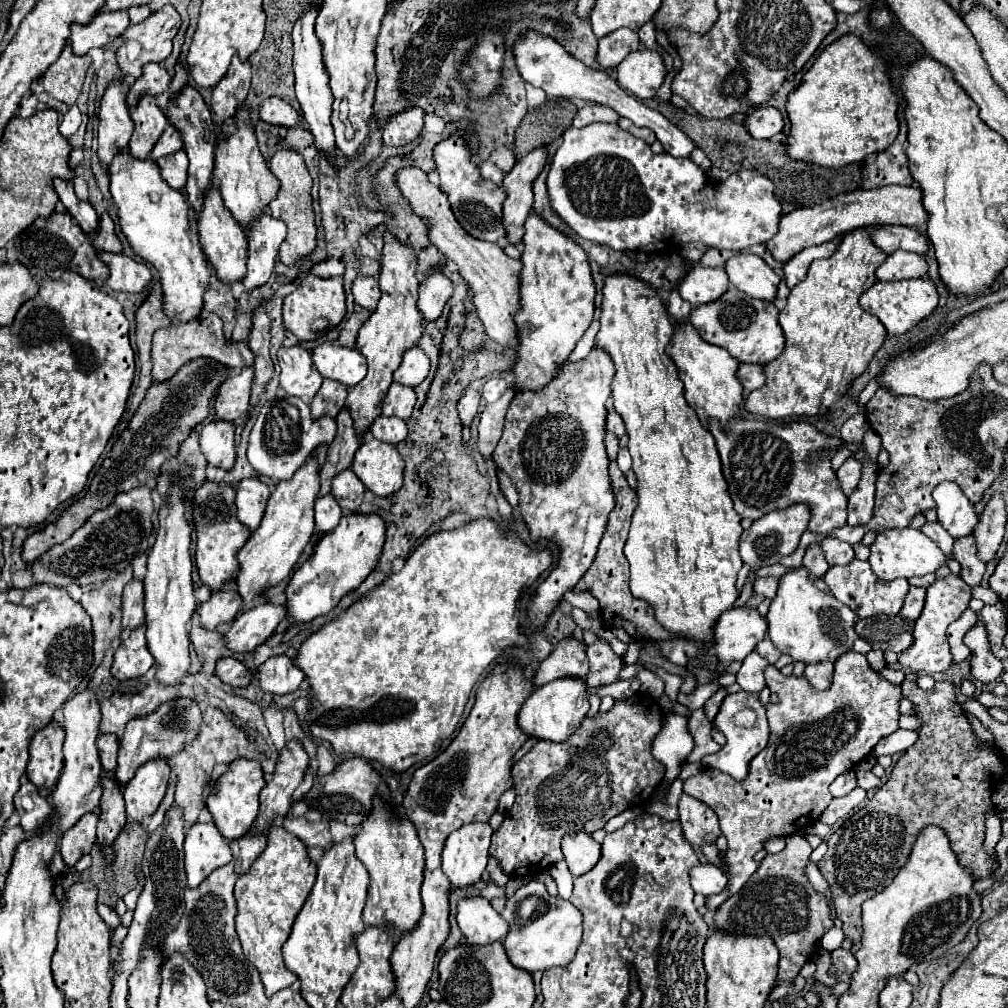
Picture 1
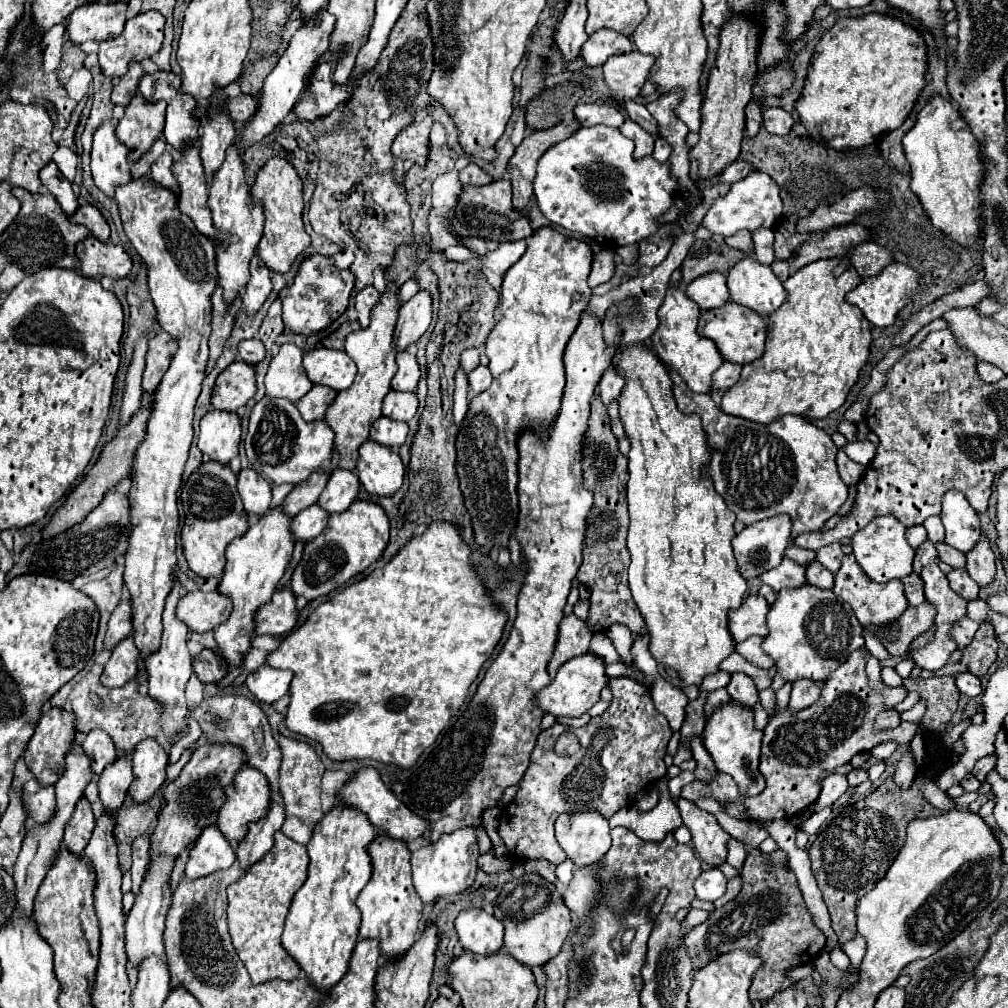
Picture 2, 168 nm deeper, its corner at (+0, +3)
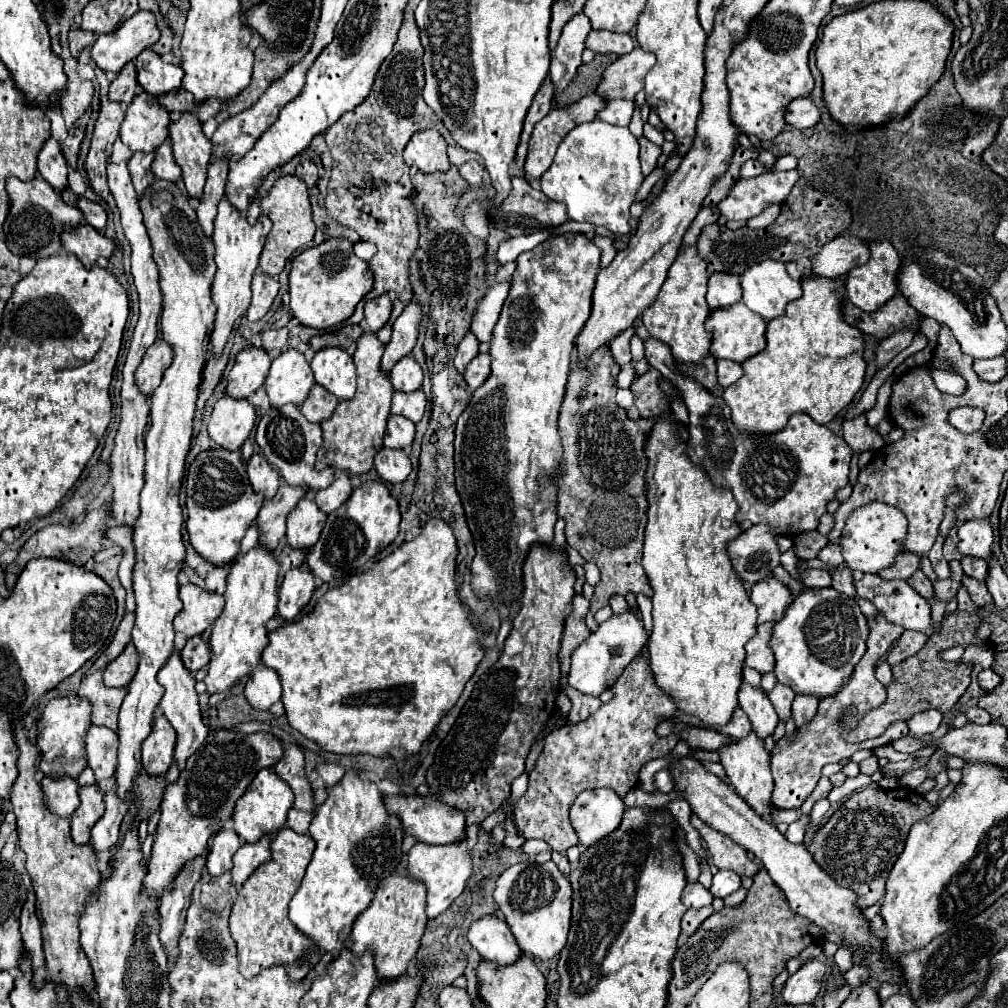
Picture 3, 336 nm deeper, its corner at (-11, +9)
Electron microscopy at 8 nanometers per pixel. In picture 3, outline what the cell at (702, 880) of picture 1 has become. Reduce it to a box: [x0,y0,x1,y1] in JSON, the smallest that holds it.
[711,870,741,898]

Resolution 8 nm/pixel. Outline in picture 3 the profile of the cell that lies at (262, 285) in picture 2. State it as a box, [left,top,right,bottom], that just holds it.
[247,272,279,322]

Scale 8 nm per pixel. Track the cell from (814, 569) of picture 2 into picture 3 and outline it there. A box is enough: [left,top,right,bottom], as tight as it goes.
[833,568,855,596]

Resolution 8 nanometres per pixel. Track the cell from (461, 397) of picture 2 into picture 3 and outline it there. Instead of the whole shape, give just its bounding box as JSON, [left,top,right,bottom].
[455,332,479,372]

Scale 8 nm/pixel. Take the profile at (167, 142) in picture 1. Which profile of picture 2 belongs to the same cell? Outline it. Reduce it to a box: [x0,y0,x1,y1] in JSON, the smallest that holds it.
[130,138,166,178]

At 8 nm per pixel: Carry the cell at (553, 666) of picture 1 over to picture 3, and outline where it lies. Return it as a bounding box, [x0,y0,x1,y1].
[559,596,591,676]

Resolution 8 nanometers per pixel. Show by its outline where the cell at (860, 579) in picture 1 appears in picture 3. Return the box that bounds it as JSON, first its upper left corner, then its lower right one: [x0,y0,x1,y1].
[855,574,939,636]

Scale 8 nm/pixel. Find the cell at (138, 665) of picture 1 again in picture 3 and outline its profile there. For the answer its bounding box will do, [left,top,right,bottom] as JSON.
[105,644,139,686]

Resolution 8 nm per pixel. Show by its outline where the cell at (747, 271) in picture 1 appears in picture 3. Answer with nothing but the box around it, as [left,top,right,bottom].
[741,260,801,322]

